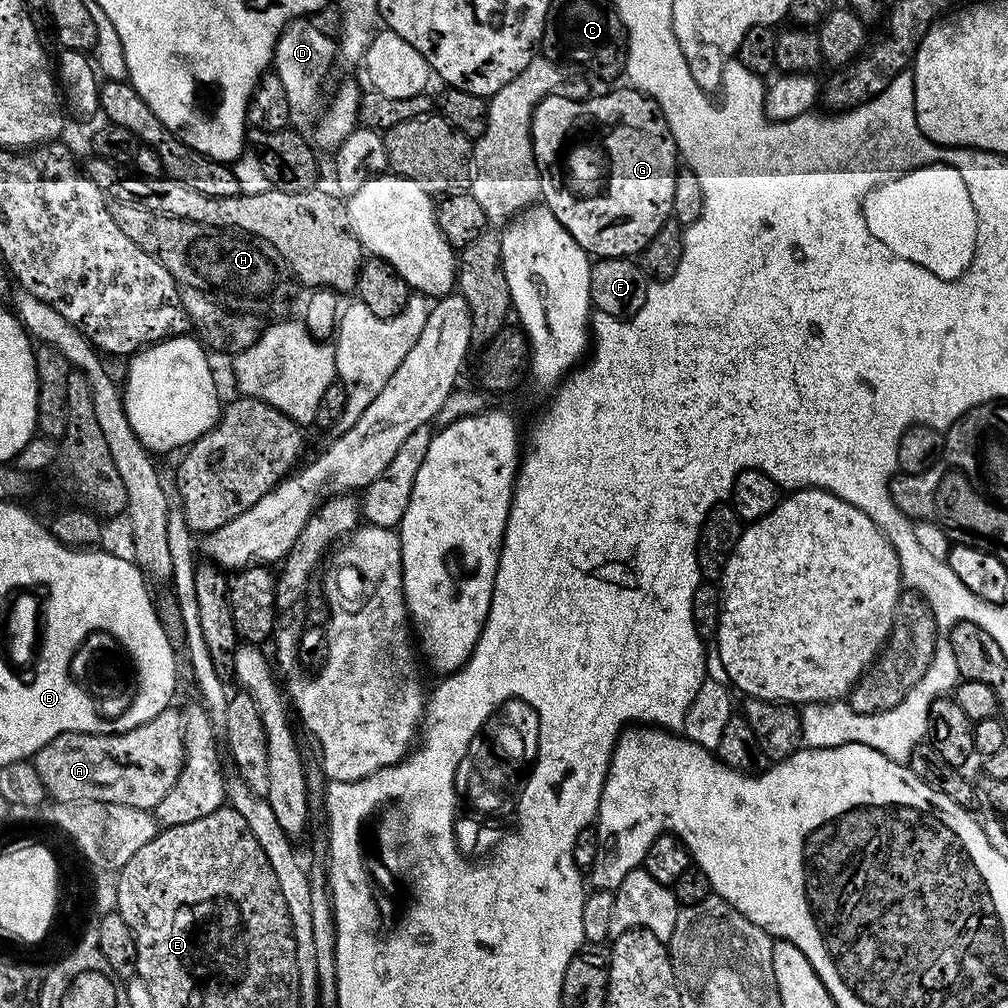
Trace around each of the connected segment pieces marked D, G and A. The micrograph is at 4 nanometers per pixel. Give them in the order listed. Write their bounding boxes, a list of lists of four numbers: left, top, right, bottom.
[[272,18,338,120],[532,86,678,257],[34,706,184,810]]

